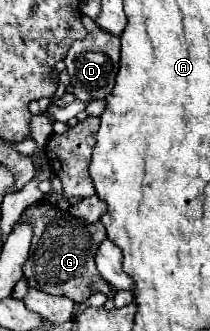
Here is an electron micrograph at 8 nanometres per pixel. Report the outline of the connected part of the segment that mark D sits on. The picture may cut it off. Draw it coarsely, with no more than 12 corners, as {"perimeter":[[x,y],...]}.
{"perimeter":[[82,16],[66,72],[78,100],[104,100],[118,74],[120,38]]}

